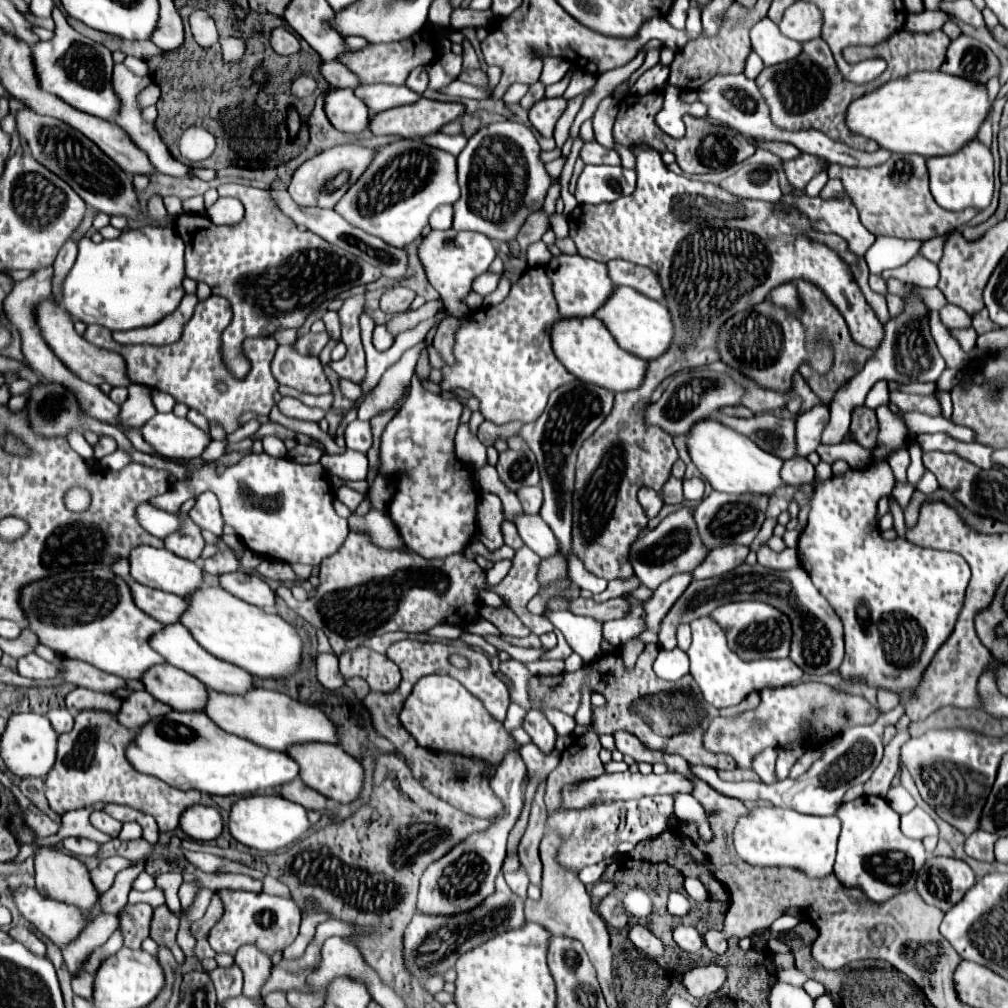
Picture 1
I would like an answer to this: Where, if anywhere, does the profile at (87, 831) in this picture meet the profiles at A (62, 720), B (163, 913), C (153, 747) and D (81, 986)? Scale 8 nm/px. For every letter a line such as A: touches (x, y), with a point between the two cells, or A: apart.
A: apart
B: apart
C: apart
D: apart

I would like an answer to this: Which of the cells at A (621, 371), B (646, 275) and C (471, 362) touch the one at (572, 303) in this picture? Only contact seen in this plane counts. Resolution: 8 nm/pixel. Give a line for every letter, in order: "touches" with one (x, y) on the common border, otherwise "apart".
A: touches (579, 317)
B: touches (609, 276)
C: touches (553, 292)

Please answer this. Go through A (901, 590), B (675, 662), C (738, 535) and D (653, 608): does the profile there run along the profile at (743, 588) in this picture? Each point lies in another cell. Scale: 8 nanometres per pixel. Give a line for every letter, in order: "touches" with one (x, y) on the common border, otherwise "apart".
A: touches (832, 608)
B: touches (668, 649)
C: apart
D: touches (673, 604)

